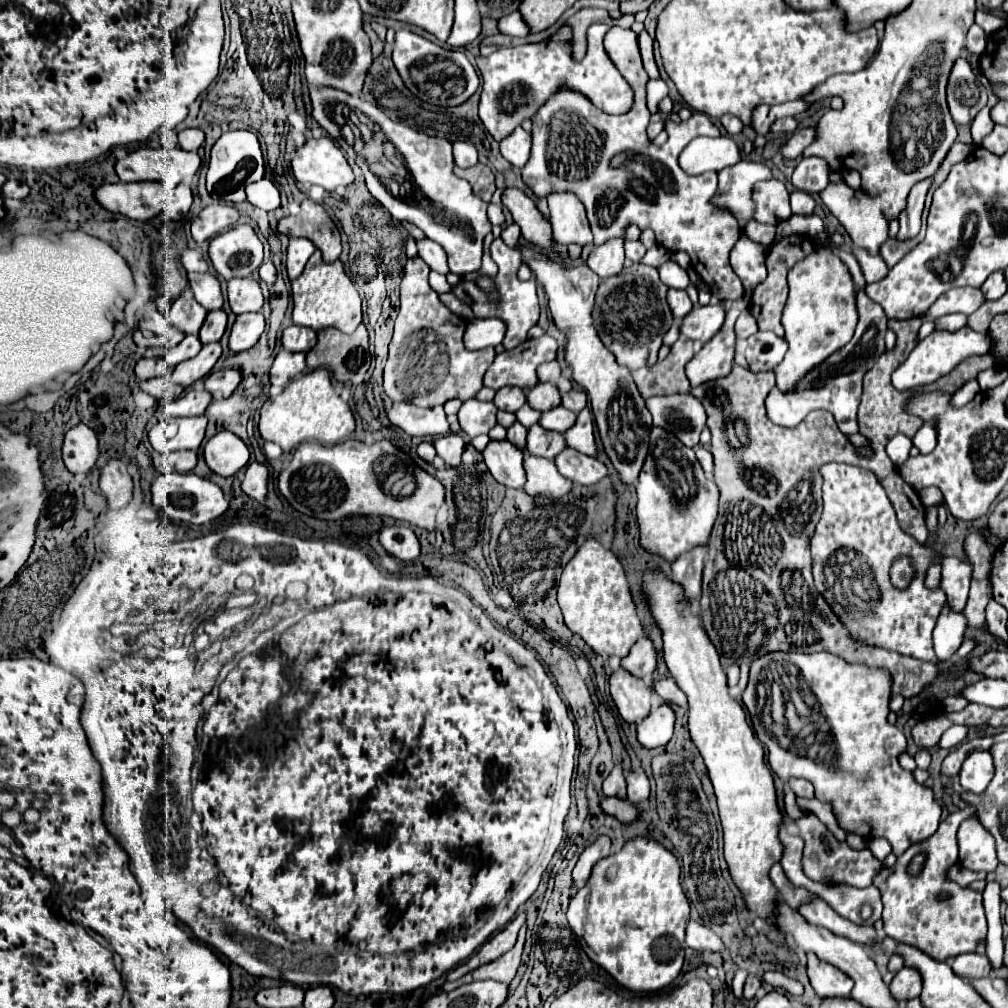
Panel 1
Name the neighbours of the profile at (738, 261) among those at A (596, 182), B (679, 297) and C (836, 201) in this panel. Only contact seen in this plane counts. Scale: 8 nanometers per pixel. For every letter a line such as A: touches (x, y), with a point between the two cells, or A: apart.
A: touches (730, 263)
B: apart
C: apart

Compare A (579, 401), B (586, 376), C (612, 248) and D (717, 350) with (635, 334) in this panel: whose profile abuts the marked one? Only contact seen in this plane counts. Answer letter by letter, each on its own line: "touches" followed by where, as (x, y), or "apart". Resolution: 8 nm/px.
A: apart
B: touches (599, 336)
C: touches (612, 275)
D: apart

